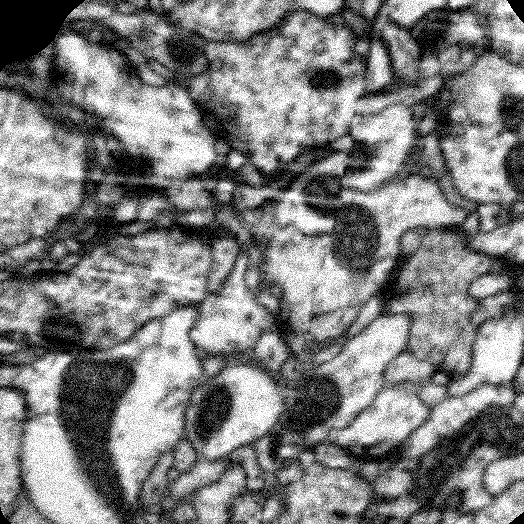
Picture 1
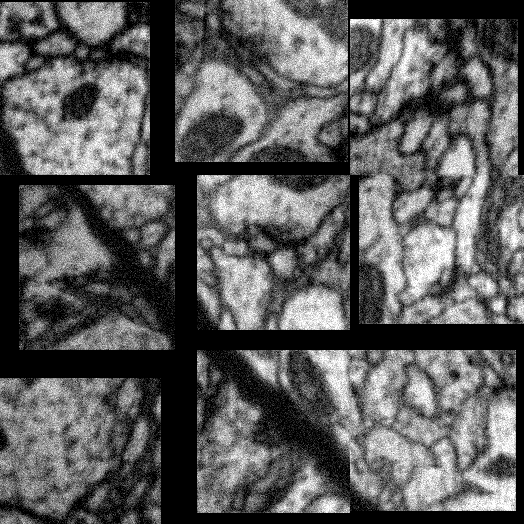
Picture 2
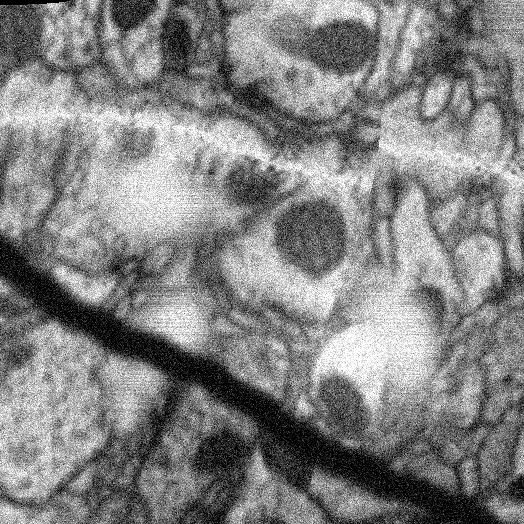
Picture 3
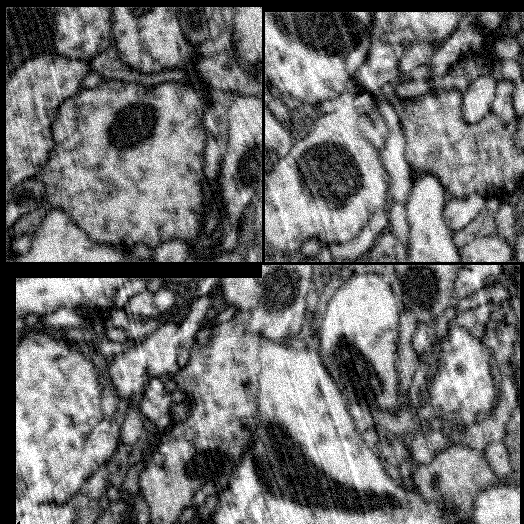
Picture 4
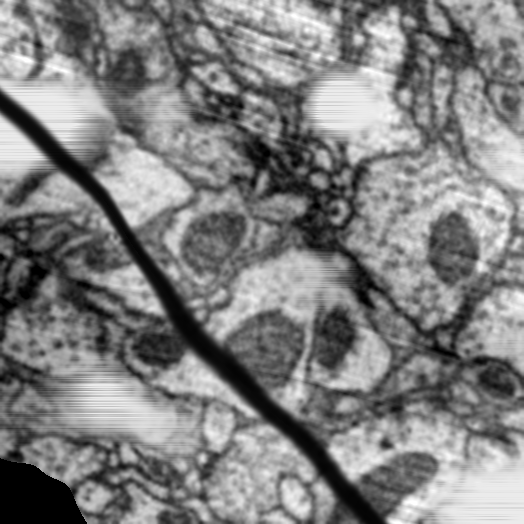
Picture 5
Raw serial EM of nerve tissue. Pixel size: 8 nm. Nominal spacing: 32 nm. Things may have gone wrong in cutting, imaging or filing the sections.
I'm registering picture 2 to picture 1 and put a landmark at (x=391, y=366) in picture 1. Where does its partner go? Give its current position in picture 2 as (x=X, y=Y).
(x=396, y=214)

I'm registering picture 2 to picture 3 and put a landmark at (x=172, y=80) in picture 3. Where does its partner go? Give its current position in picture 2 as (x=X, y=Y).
(x=137, y=34)

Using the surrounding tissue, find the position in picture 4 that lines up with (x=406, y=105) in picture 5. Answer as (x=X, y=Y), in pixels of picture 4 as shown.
(x=28, y=239)

